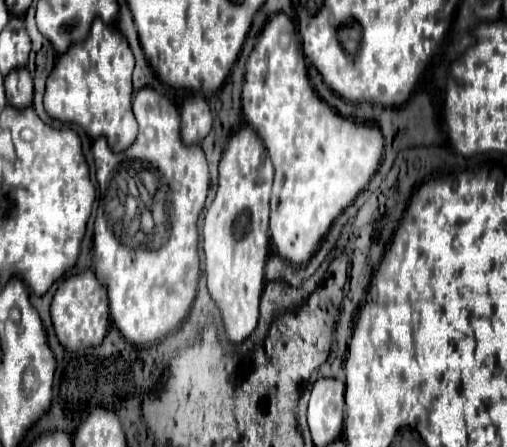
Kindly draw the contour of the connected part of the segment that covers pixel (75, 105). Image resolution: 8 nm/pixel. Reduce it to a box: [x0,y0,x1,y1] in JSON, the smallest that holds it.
[45,21,139,153]

